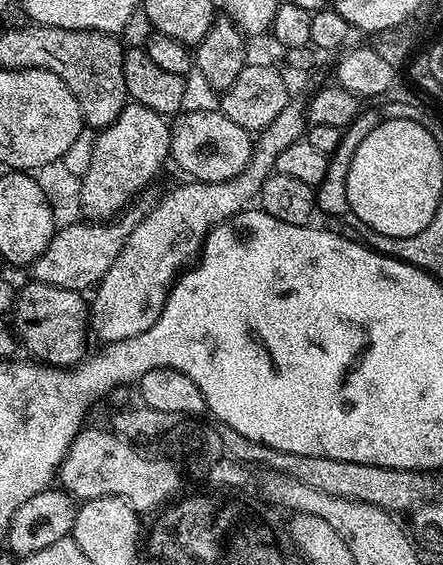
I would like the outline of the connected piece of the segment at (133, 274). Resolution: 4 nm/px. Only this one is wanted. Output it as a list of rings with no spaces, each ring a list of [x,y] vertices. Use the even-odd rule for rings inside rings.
[[[291,101],[267,129],[260,132],[253,149],[253,159],[239,173],[239,177],[228,179],[222,183],[198,183],[185,181],[182,187],[174,189],[165,196],[158,207],[144,212],[140,222],[127,237],[119,257],[115,257],[115,265],[107,269],[91,295],[89,307],[89,325],[92,334],[101,338],[102,344],[127,341],[131,337],[139,337],[155,321],[159,321],[159,313],[163,313],[163,305],[169,296],[169,290],[182,274],[186,265],[198,258],[206,237],[220,223],[226,223],[233,215],[246,210],[249,203],[258,198],[261,187],[277,166],[279,153],[287,149],[287,145],[298,143],[306,134],[307,119],[303,107],[297,101]]]

